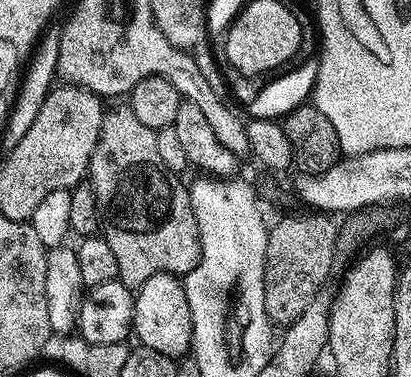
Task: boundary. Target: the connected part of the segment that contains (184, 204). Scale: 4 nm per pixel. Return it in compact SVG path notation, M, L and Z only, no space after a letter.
M130 106L115 107L106 112L103 116L103 124L99 130L99 140L91 154L91 166L89 168L89 182L91 188L95 190L97 197L97 205L101 216L101 235L109 241L109 249L113 249L113 253L117 256L117 269L119 270L119 282L126 287L137 289L145 281L149 281L149 277L154 275L174 275L176 277L185 277L199 263L199 230L197 229L197 221L195 214L191 208L191 192L186 182L182 183L180 176L176 172L171 171L165 165L165 161L161 161L161 156L157 153L157 137L153 129L149 129L149 125L144 125L142 121L137 121L137 117L131 111Z

